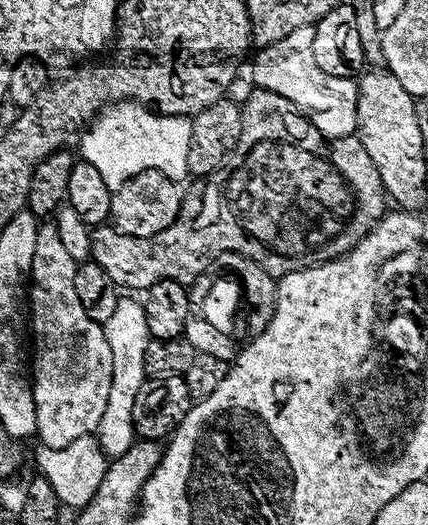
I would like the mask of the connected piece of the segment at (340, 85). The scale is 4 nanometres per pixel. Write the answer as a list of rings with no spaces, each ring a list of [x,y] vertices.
[[[314,27],[293,29],[289,37],[281,37],[281,41],[262,48],[251,67],[253,83],[255,87],[269,89],[288,99],[309,116],[312,125],[327,139],[344,139],[347,135],[355,135],[359,126],[359,84],[351,77],[333,77],[317,65],[317,57],[313,57],[314,36]]]

